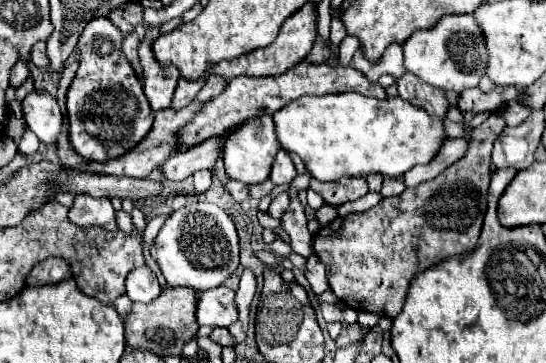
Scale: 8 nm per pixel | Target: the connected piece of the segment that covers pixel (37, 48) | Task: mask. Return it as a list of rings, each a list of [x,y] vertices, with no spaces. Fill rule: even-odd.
[[[36,43],[36,45],[32,47],[30,61],[32,61],[36,67],[50,67],[50,61],[48,61],[48,55],[46,55],[46,43]]]

